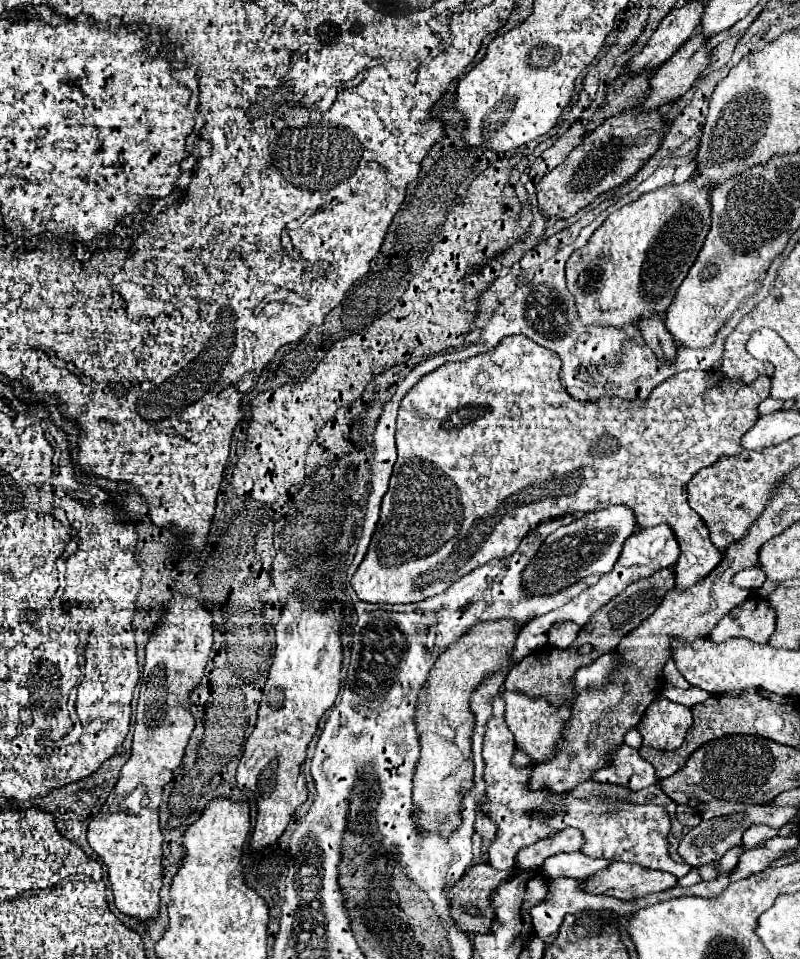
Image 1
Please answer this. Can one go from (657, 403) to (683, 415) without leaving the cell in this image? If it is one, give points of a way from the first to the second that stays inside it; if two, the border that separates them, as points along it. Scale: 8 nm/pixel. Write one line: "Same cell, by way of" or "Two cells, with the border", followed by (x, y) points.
Same cell, by way of (664, 418)

